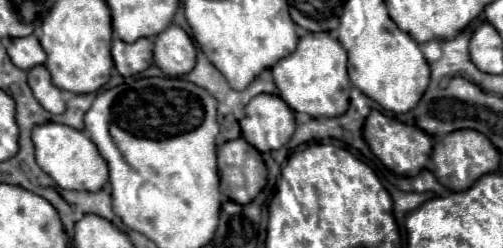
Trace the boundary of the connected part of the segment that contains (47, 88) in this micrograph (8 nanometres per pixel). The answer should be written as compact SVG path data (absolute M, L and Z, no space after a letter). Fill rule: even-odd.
M35 66L29 70L29 86L37 102L51 114L61 114L65 110L65 102L61 98L61 90L53 86L51 74L45 66Z

